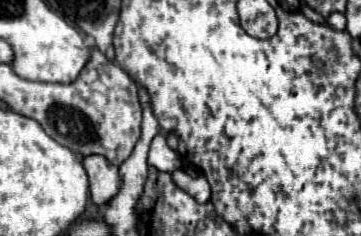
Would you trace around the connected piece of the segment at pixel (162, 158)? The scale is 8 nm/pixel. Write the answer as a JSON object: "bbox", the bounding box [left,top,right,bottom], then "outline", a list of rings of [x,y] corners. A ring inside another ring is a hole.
{"bbox":[148,135,182,173],"outline":[[[156,135],[150,143],[148,151],[148,165],[162,171],[162,173],[172,173],[174,169],[180,169],[182,159],[176,151],[172,151],[166,143],[164,135]]]}

